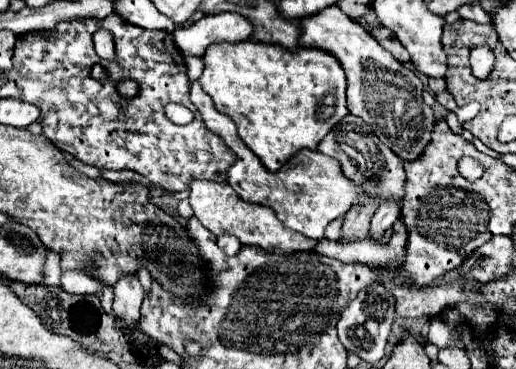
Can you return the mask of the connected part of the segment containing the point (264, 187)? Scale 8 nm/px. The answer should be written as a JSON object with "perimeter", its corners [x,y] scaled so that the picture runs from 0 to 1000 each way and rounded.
{"perimeter":[[[382,220],[370,225],[370,279],[390,306],[397,344],[405,355],[413,355],[417,366],[424,366],[459,425],[455,447],[440,469],[444,474],[440,496],[455,512],[455,523],[471,545],[525,561],[533,572],[537,593],[552,615],[618,653],[618,648],[630,648],[630,615],[641,599],[665,588],[684,556],[707,556],[700,512],[661,469],[657,436],[649,436],[618,409],[591,404],[591,409],[579,409],[568,431],[560,431],[560,442],[548,447],[537,469],[525,469],[510,453],[510,442],[494,425],[494,415],[463,377],[455,333],[413,290],[409,263],[390,241],[390,230]]]}

